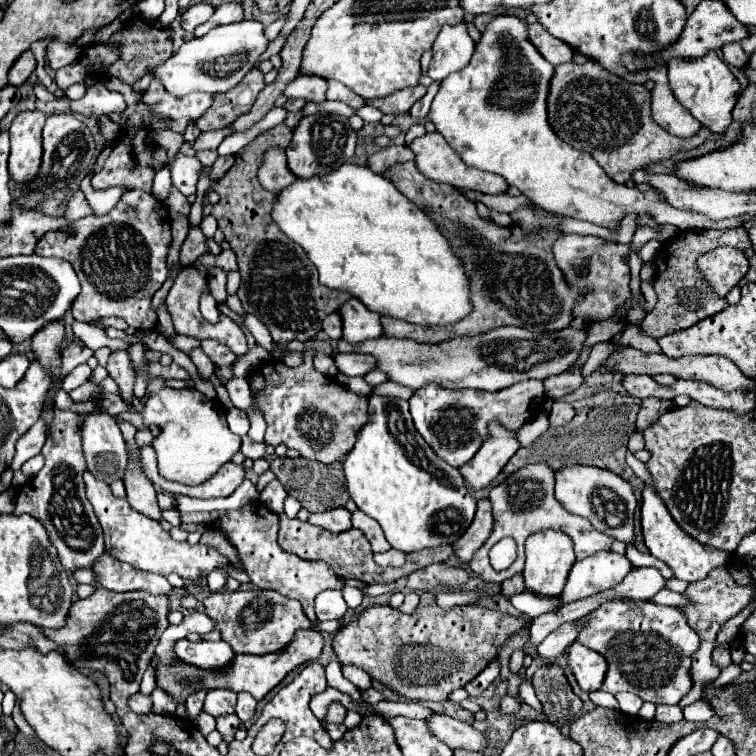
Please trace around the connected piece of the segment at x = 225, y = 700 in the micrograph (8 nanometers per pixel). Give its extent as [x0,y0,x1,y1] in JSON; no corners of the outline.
[204,690,237,716]

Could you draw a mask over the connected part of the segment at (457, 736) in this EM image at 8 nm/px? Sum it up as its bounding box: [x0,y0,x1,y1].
[426,712,488,752]

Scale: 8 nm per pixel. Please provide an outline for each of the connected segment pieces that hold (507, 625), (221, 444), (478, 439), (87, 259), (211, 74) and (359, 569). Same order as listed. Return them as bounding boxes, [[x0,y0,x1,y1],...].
[[332,592,524,702],[118,378,240,486],[410,380,544,468],[36,190,170,328],[152,20,268,96],[278,514,452,584]]

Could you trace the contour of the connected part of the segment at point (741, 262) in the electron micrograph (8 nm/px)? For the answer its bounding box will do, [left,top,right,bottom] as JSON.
[698,250,748,296]

